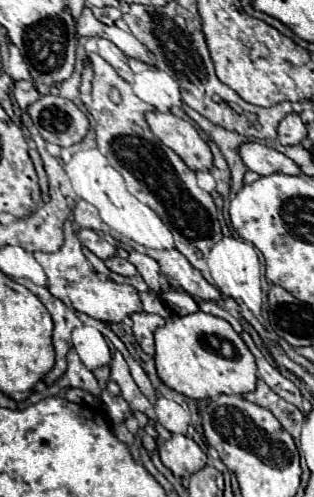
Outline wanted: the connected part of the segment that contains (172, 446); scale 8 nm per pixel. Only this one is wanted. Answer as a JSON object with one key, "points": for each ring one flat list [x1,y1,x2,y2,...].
{"points":[[171,435,169,441,161,443,159,455,161,455,163,465,171,469,177,479,191,477,195,471,207,465,207,455,187,435]]}

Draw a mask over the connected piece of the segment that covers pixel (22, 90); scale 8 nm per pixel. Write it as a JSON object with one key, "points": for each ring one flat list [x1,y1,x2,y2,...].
{"points":[[17,79,15,81,15,87,13,87,13,95,15,95,15,101,17,105,25,111,31,103,35,103,39,99,39,93,35,89,35,85,31,81,23,81,23,79]]}

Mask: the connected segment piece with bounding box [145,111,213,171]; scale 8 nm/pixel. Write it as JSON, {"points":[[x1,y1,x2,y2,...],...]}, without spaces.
{"points":[[151,111,145,115,151,131,155,133,155,137,159,137,159,141,163,145,167,145,169,149,173,149,189,169,193,171,211,171,213,167,213,155,209,145,201,139,201,135,197,133,197,129,171,115,171,113,159,113,159,111]]}

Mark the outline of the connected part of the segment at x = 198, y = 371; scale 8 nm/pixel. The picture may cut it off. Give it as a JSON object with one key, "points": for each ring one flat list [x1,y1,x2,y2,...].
{"points":[[191,313,177,315,163,327,155,331,155,369,159,379,171,387,173,391,189,397,189,399,213,399,217,395,245,395,253,393,257,387,257,365,249,347,241,339,241,335,221,317,211,313]]}

